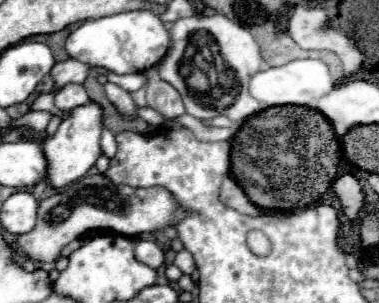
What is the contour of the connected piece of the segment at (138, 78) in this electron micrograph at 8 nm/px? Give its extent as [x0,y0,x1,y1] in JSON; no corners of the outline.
[107,72,145,92]

